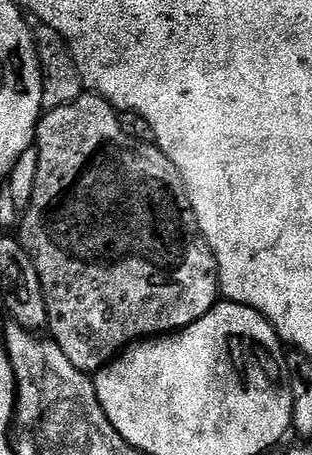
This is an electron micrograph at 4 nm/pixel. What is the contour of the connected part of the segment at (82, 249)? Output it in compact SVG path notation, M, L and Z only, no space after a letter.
M84 92L72 104L64 104L55 110L43 113L38 121L36 149L40 168L36 168L36 188L32 188L30 206L20 218L20 241L22 247L32 256L40 284L44 288L44 304L48 304L49 337L76 364L76 368L87 372L97 372L114 361L131 344L144 339L169 334L175 330L185 330L196 320L203 318L219 301L218 265L209 244L198 231L198 221L192 212L184 180L168 160L168 156L154 142L132 140L120 128L119 111L104 101L99 94Z

